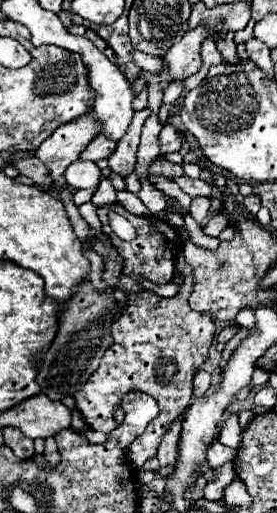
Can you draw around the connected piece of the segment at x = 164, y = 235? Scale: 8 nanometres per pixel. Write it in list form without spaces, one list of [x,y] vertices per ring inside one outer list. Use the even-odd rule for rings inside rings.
[[[114,204],[110,208],[98,208],[98,218],[102,222],[102,232],[106,236],[110,236],[112,244],[118,246],[118,252],[120,256],[124,258],[124,274],[138,274],[138,276],[144,276],[146,280],[150,282],[156,282],[156,284],[166,284],[174,278],[174,262],[176,262],[176,254],[182,250],[184,242],[180,238],[180,234],[168,226],[164,220],[154,220],[154,218],[140,218],[140,216],[134,216],[130,214],[128,210],[124,210],[120,204]],[[110,212],[116,212],[116,214],[122,214],[126,220],[132,222],[132,226],[136,228],[136,238],[132,242],[124,242],[120,240],[110,224],[108,224],[108,214]]]

